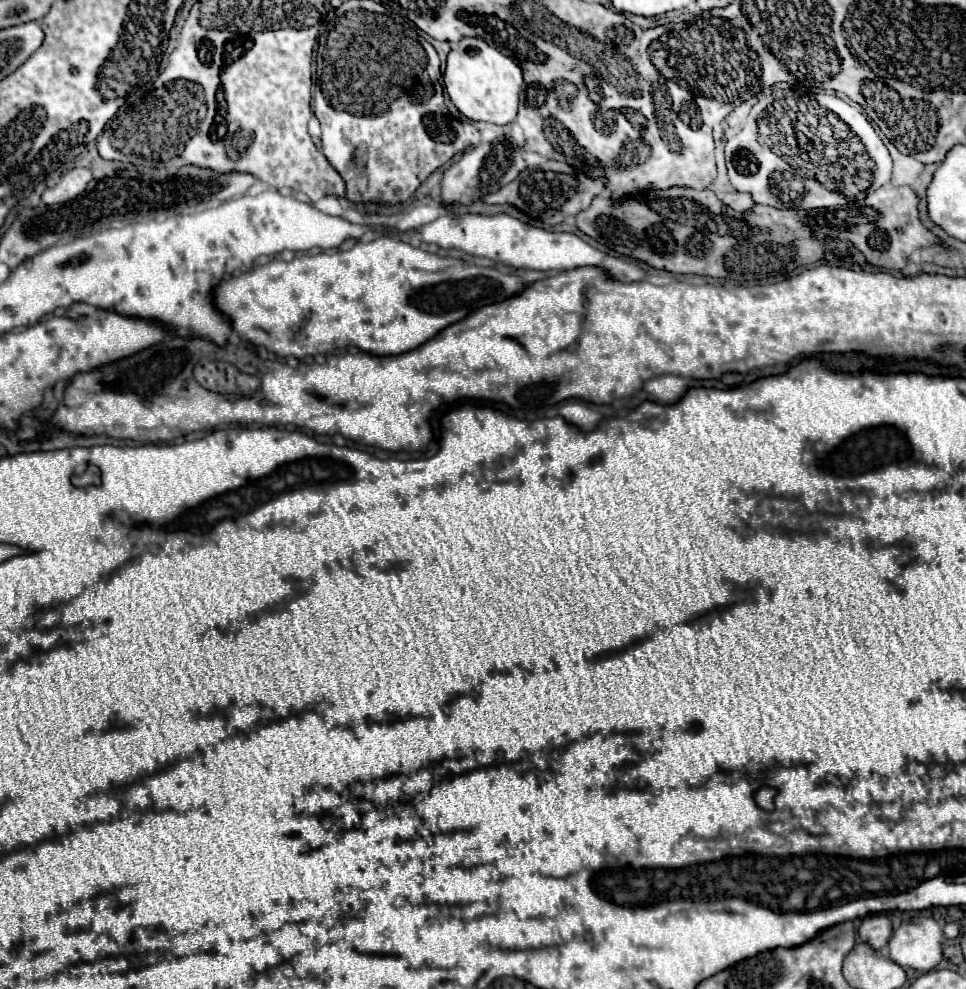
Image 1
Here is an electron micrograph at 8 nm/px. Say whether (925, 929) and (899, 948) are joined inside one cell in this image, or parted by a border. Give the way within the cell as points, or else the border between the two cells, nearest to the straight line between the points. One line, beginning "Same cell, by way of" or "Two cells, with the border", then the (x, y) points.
Same cell, by way of (922, 948)

